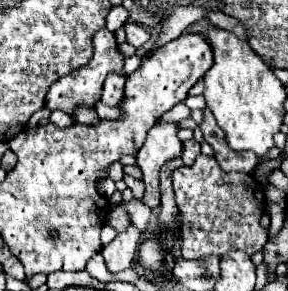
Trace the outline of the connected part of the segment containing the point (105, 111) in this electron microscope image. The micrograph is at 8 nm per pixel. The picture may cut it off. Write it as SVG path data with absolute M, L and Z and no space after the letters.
M101 101L95 103L95 111L97 111L97 115L101 119L119 119L121 117L121 111L117 107L109 107L109 105L101 103Z

